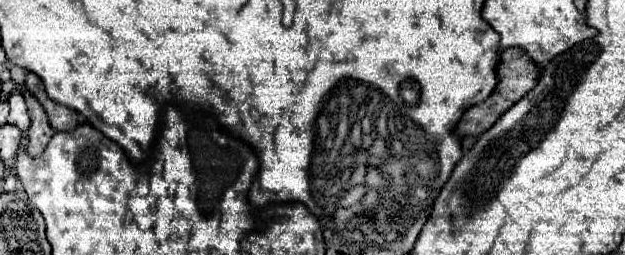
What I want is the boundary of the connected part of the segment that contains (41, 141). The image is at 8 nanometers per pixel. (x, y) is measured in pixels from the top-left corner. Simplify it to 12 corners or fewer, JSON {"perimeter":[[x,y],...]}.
{"perimeter":[[24,91],[32,125],[28,153],[38,157],[54,135],[44,107]]}

